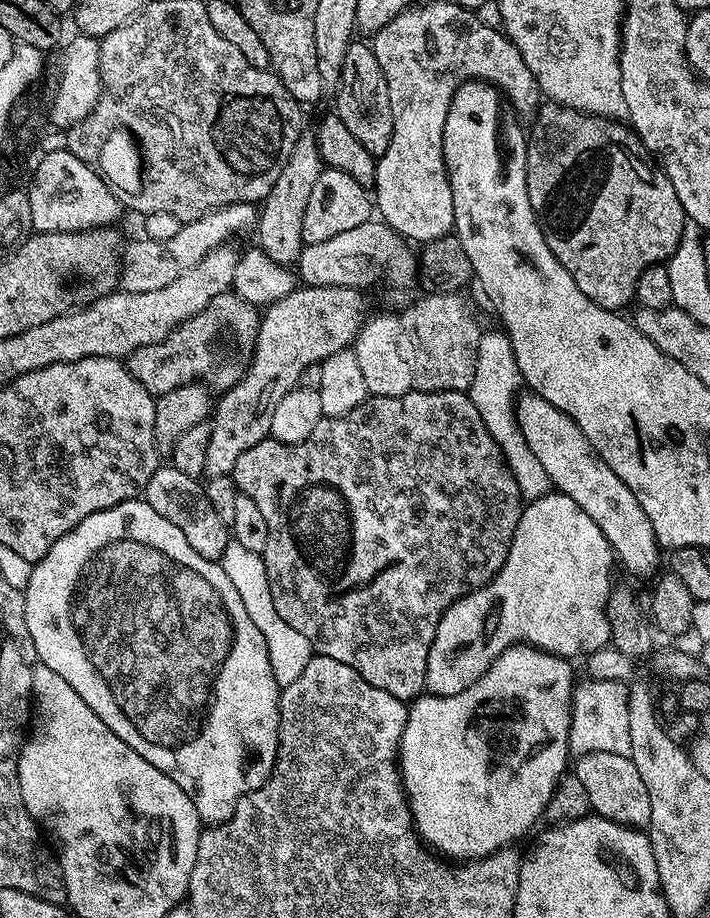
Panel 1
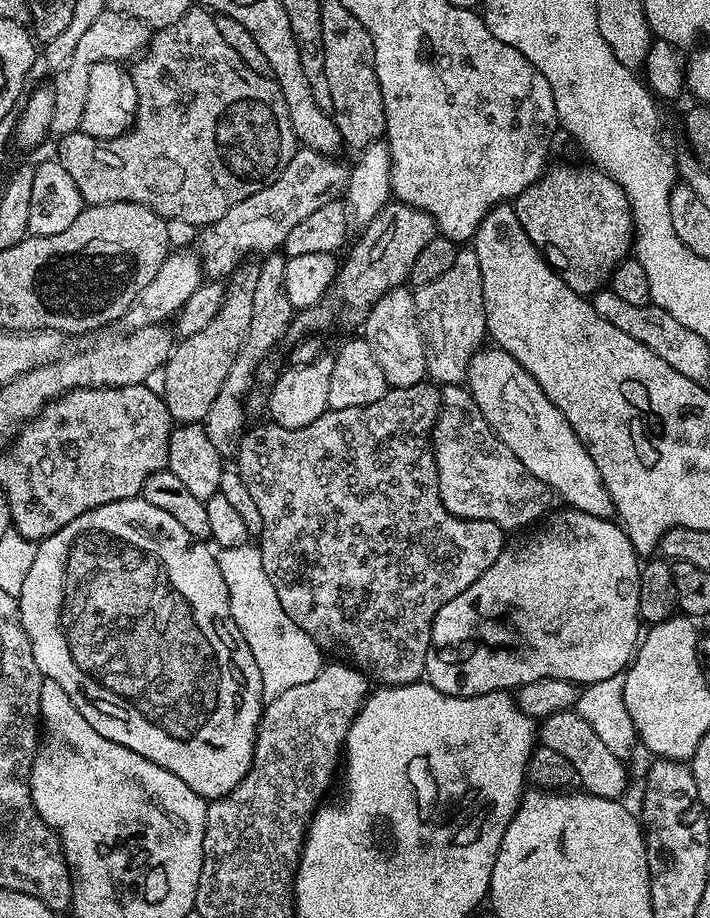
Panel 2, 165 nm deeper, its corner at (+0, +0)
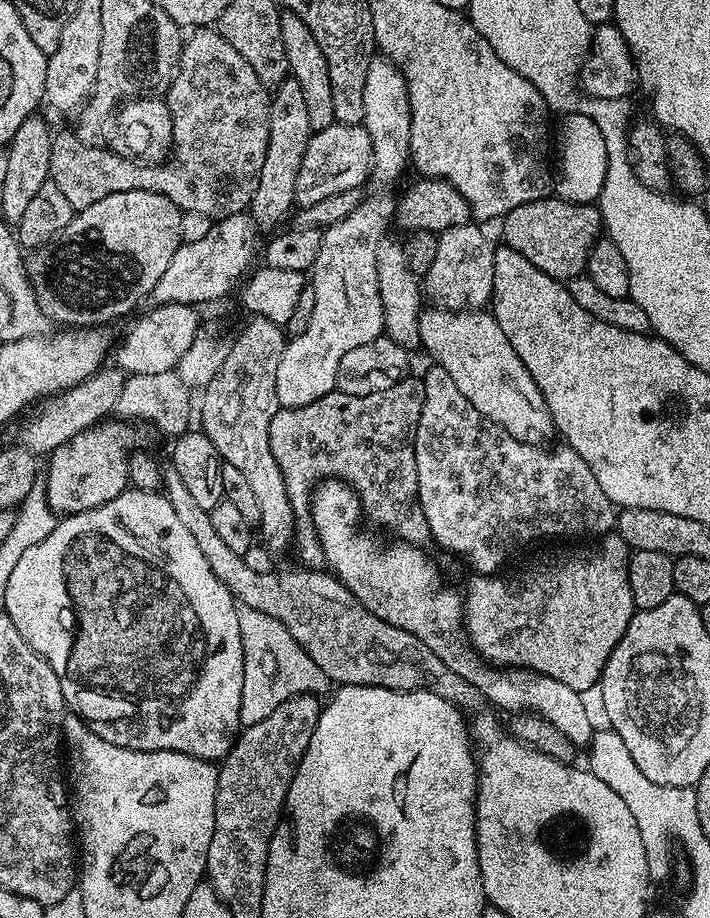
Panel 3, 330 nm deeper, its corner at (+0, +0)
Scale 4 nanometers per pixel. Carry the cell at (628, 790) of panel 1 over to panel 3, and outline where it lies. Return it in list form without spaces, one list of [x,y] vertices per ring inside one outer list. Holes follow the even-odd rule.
[[[334,479],[317,484],[310,511],[312,526],[324,551],[324,564],[351,590],[359,604],[370,610],[370,614],[426,642],[426,646],[430,646],[450,670],[456,671],[466,682],[473,683],[484,698],[492,699],[508,714],[519,714],[527,709],[546,718],[550,726],[562,730],[570,742],[578,746],[592,743],[594,731],[582,706],[580,693],[566,686],[566,682],[524,670],[493,670],[475,651],[466,647],[462,639],[464,601],[461,593],[452,588],[440,588],[440,576],[435,566],[428,564],[421,547],[400,542],[394,545],[396,547],[384,548],[380,552],[378,541],[359,532],[352,524],[362,520],[360,500],[348,484]]]

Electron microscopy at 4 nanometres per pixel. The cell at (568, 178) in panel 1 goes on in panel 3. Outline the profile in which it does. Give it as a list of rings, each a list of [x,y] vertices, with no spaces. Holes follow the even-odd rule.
[[[559,198],[531,200],[514,206],[514,210],[502,217],[501,224],[504,225],[500,232],[507,247],[518,250],[538,270],[561,282],[573,280],[587,269],[590,250],[602,236],[600,209],[595,203],[575,204]]]

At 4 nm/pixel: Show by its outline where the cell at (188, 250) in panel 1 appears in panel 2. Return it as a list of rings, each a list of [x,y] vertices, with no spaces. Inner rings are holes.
[[[297,147],[273,184],[258,190],[258,194],[250,194],[250,198],[238,202],[238,206],[230,206],[218,222],[207,225],[199,233],[198,255],[203,271],[212,278],[227,278],[251,257],[248,256],[251,252],[275,253],[286,242],[286,234],[290,234],[302,218],[314,214],[318,206],[326,206],[326,202],[337,199],[347,189],[350,168],[347,163],[339,164],[338,161],[336,156],[324,156],[318,150]]]

